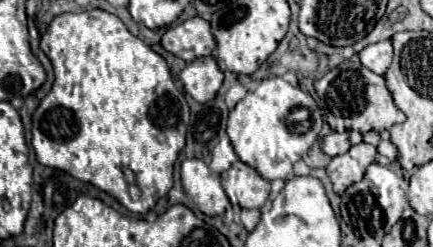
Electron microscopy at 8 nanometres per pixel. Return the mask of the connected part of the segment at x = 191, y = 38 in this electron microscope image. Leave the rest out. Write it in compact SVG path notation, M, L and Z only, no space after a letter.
M193 17L169 27L161 37L161 45L165 51L173 53L175 57L181 57L187 63L197 57L213 55L215 51L211 25L201 17Z

